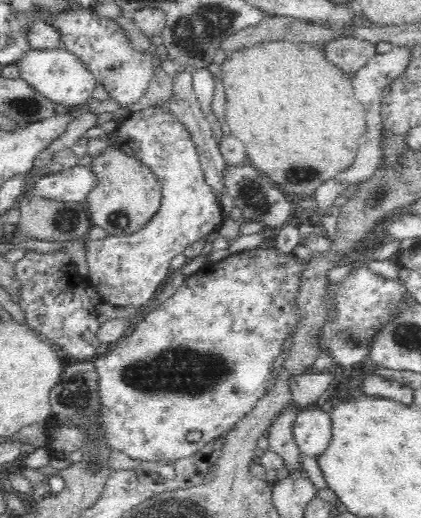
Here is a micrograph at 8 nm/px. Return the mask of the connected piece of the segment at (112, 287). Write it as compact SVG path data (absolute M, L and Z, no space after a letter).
M168 102L164 106L152 106L129 115L118 125L112 134L114 146L122 153L140 161L154 173L158 184L162 187L163 200L160 211L142 230L131 235L114 236L106 234L105 237L86 241L85 260L90 270L92 287L100 293L104 303L116 306L148 306L152 296L156 294L158 286L170 274L170 262L174 256L200 238L205 238L211 232L220 228L223 218L223 208L217 199L212 187L205 180L199 163L199 154L196 144L192 142L190 134L186 133L183 124L177 121L174 114L169 111Z

